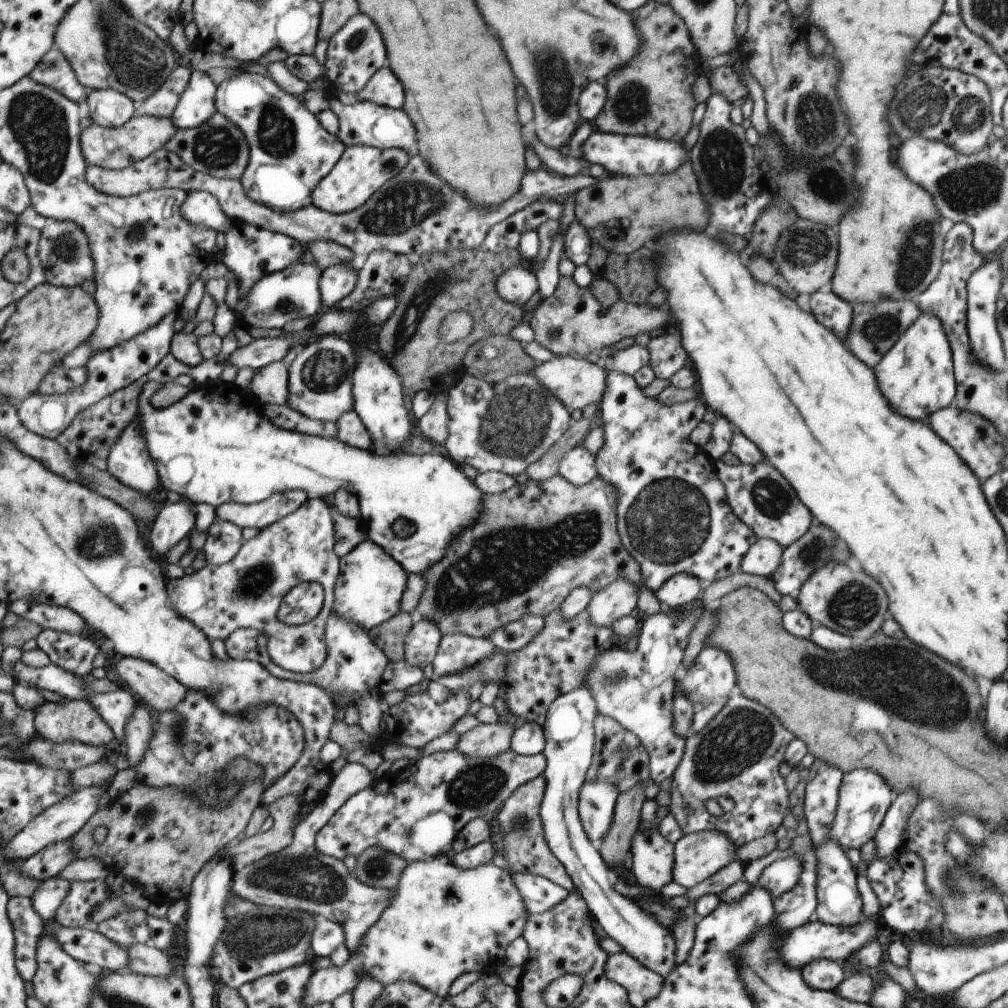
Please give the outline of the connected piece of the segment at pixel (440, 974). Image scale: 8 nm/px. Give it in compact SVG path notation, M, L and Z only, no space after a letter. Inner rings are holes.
M434 856L408 863L395 887L395 896L379 915L378 922L363 936L362 944L351 954L349 962L345 966L330 965L313 973L307 984L307 996L303 998L307 1006L332 1003L342 994L353 992L359 984L359 974L369 974L381 986L397 981L412 982L435 993L435 996L448 998L450 985L459 975L483 973L483 966L491 962L489 956L503 958L505 948L510 946L511 940L522 936L527 923L526 904L523 904L518 888L511 882L509 872L492 863L463 870L451 864L448 857Z

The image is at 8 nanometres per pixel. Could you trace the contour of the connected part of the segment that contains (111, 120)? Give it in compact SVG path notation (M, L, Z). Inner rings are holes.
M90 90L87 99L92 123L105 128L125 126L135 114L134 100L119 90Z

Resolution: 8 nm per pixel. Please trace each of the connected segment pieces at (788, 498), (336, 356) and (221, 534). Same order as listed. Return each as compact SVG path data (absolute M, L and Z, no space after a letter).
M719 459L715 460L715 470L718 472L718 479L726 485L726 500L734 515L754 531L757 539L775 540L784 549L807 532L811 522L809 510L797 500L791 486L775 468L765 462L759 462L755 466L743 463L731 466Z
M323 336L315 339L304 347L289 367L289 406L307 418L337 422L343 414L351 412L353 407L351 376L354 368L354 345L348 337Z
M215 518L207 532L207 542L203 548L207 564L221 566L239 554L244 542L243 530L237 524Z

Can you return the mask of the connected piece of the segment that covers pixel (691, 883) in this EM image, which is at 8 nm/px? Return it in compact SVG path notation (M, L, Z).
M705 830L682 835L675 842L675 866L673 882L681 884L683 888L690 889L697 886L699 882L717 872L720 868L737 862L737 846L729 842L729 838L723 832L717 830Z

